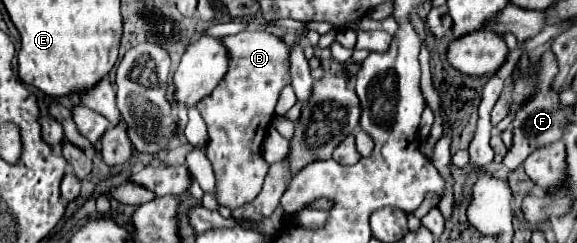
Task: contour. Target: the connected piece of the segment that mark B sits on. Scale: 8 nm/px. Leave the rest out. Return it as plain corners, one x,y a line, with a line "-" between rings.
243,30
235,36
225,36
223,42
231,54
229,70
217,88
197,104
197,110
209,130
205,154
217,178
217,200
221,206
235,210
255,200
269,170
261,156
261,142
275,116
281,90
291,84
291,46
265,30

